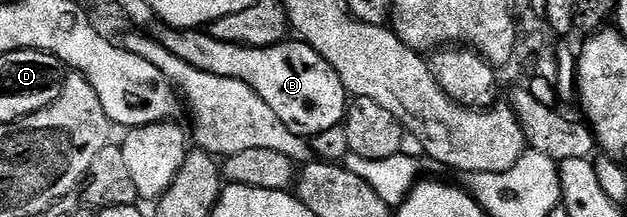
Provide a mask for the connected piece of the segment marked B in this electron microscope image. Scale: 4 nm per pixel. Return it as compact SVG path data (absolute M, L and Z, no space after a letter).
M163 24L158 28L154 32L155 40L168 52L194 64L196 70L250 84L250 88L270 104L270 112L295 134L324 134L343 123L350 95L342 80L338 80L338 72L334 72L334 68L305 42L285 40L277 46L239 46L214 40L211 33L203 29L176 30Z

